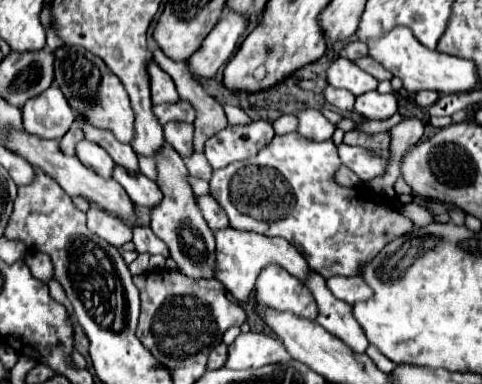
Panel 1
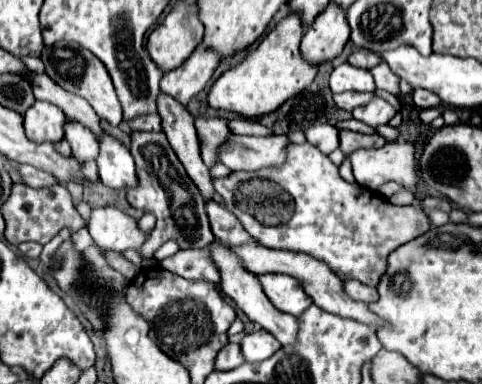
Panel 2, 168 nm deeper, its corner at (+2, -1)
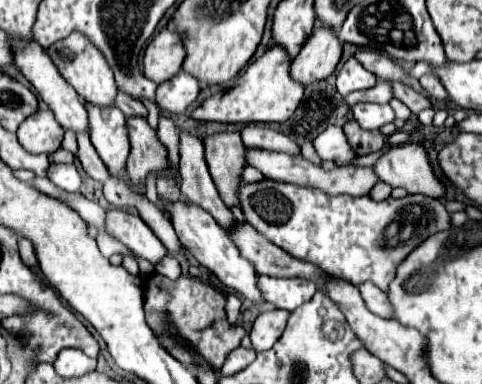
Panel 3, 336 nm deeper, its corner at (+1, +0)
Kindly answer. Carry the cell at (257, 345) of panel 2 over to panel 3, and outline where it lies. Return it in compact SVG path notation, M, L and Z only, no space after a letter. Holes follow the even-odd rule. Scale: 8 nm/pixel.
M265 309L265 311L261 311L259 317L253 323L251 333L249 333L253 349L257 353L269 349L281 337L281 333L287 325L287 319L289 319L289 311L285 311L285 309Z

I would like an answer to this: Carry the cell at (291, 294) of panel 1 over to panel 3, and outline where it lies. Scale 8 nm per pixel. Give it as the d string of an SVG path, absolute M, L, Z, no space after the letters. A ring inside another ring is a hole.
M259 275L257 287L269 305L287 311L293 311L301 303L309 301L317 291L317 285L313 285L313 281L305 281L299 277L277 279L269 275Z

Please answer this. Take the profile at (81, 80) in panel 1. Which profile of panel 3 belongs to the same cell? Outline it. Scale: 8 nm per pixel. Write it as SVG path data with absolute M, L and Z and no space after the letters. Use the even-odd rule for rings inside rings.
M75 31L69 37L53 43L47 49L49 57L53 59L55 67L63 75L63 79L85 99L93 101L95 105L113 105L113 97L117 95L117 85L113 79L113 71L109 69L109 63L105 61L103 53L89 41L87 35Z

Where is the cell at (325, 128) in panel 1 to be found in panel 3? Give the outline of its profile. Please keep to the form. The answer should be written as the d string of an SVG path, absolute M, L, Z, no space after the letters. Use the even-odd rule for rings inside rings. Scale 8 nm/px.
M329 127L325 129L315 141L315 151L321 159L327 159L327 161L333 161L337 165L349 165L357 153L353 151L353 147L349 145L347 141L347 135L343 133L341 127Z

